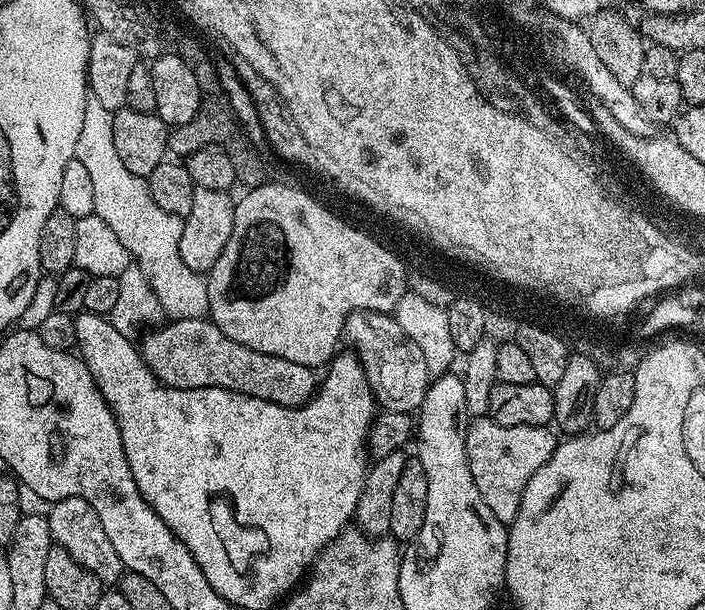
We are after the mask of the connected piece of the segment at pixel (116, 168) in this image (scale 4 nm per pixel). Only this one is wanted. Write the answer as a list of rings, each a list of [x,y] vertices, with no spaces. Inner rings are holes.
[[[89,98],[82,114],[82,134],[78,134],[75,159],[86,166],[94,189],[94,214],[114,230],[118,242],[126,246],[135,267],[142,270],[150,290],[160,303],[163,315],[169,321],[202,320],[208,316],[208,282],[201,273],[190,270],[182,262],[180,239],[184,222],[181,217],[166,214],[150,198],[148,181],[143,176],[130,174],[114,150],[112,113],[102,102]]]

